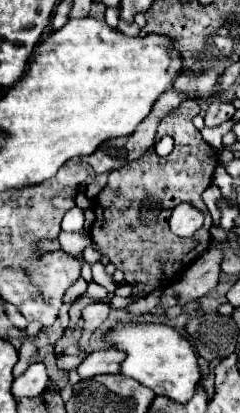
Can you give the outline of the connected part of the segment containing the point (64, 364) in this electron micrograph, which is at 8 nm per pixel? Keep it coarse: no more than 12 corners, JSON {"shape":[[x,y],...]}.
{"shape":[[57,354],[57,368],[71,370],[81,364],[81,356]]}

